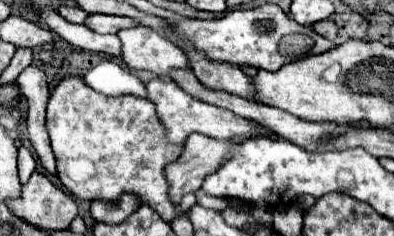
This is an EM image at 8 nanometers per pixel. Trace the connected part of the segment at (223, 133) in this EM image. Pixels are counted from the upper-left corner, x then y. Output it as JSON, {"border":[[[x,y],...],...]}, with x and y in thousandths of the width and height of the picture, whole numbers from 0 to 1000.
{"border":[[[388,335],[373,352],[373,386],[378,386],[378,428],[393,436],[404,504],[414,513],[414,530],[429,555],[429,589],[449,614],[464,614],[470,589],[485,564],[510,564],[525,572],[536,589],[627,589],[627,581],[693,581],[698,564],[637,504],[617,504],[576,462],[515,436],[495,411],[485,411],[480,394],[470,394],[459,369],[449,369],[449,352],[439,352],[434,335]]]}

